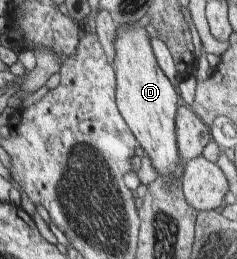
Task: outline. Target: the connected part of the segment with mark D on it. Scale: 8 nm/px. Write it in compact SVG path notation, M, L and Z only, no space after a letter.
M135 23L117 26L114 40L113 68L116 72L116 103L127 126L148 154L158 178L169 186L171 179L181 180L184 164L176 141L176 112L180 107L179 92L157 62L152 38L145 27Z

